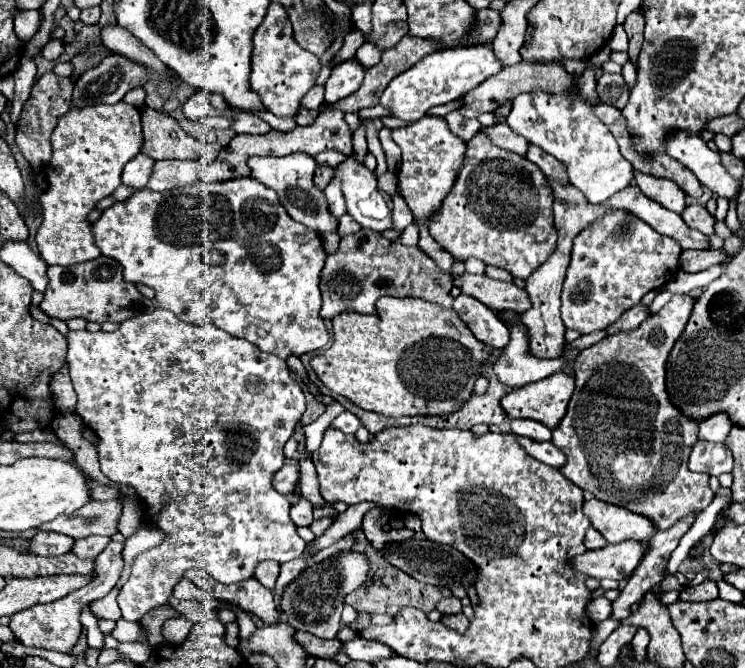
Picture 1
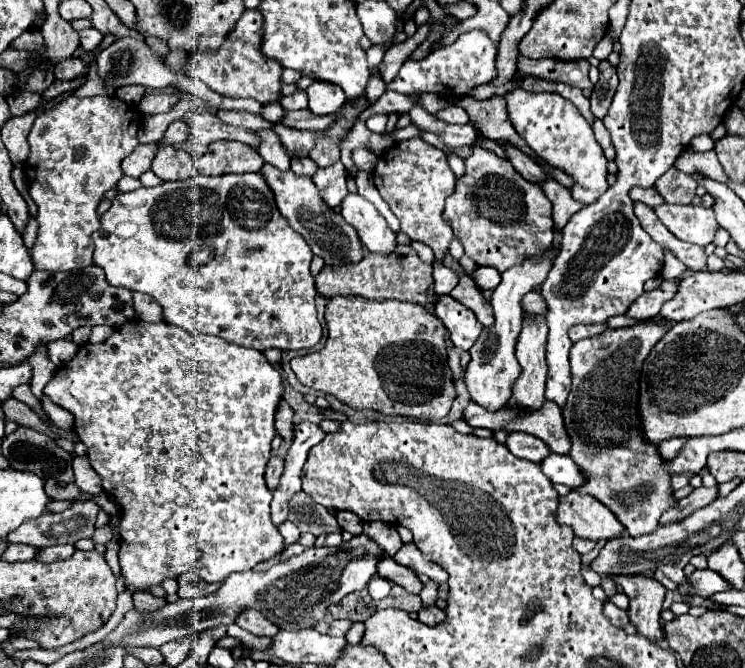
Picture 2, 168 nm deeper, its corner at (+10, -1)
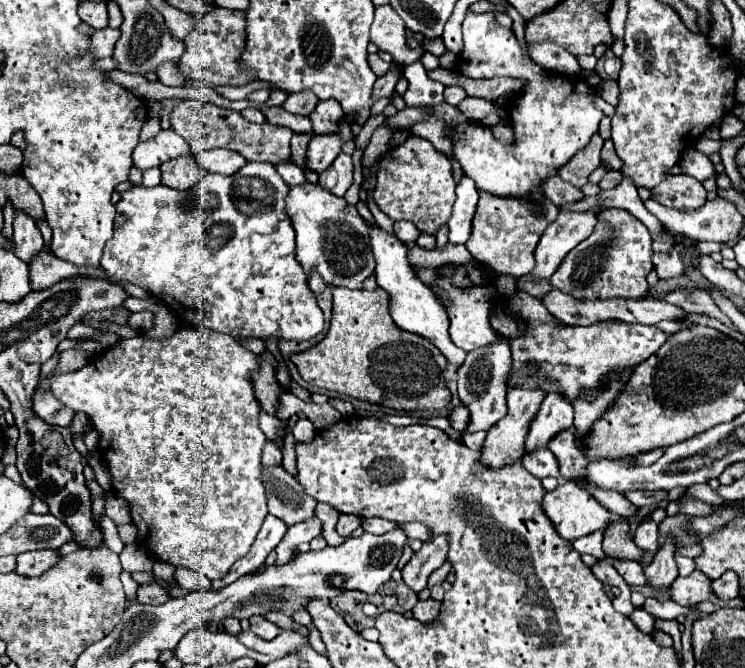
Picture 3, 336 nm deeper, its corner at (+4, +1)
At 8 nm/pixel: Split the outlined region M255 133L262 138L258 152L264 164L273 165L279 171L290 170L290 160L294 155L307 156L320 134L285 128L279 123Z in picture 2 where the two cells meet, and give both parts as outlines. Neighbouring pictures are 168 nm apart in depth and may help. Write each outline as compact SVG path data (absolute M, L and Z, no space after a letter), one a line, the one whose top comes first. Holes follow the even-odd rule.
M274 123L271 129L284 145L289 157L294 155L307 156L311 146L314 146L319 132L302 132L300 130L285 128L284 125Z
M270 128L261 129L255 133L262 138L258 152L264 160L264 164L273 165L279 171L289 171L291 157L289 157L289 153L287 153L275 131Z

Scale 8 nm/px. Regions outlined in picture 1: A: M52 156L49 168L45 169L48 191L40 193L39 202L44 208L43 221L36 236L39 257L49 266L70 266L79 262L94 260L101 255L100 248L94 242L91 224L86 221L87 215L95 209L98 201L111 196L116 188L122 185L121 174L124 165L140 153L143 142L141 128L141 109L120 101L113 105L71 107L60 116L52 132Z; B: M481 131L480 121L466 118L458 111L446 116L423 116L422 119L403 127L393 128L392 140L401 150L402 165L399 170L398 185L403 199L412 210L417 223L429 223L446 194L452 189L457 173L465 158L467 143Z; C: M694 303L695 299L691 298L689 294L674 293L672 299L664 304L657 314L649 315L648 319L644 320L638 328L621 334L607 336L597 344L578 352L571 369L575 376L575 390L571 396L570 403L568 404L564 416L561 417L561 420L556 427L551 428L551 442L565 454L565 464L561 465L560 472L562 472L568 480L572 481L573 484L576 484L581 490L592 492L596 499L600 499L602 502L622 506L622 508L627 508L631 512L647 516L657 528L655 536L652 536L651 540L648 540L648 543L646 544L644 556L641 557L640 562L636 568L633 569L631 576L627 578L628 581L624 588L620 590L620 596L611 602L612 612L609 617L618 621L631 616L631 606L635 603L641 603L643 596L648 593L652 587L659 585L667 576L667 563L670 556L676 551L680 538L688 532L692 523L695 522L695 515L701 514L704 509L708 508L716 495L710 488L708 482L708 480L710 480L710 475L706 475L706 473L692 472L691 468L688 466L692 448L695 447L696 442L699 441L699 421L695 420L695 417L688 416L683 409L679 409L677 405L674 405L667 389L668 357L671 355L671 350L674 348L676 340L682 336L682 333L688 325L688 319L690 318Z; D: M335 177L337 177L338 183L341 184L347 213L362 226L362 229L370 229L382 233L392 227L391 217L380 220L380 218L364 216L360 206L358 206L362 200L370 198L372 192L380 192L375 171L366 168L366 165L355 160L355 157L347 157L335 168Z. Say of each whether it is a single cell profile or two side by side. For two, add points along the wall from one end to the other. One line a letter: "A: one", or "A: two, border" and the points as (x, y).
A: one
B: two, border (443, 116), (451, 130), (466, 143)
C: two, border (694, 515), (685, 515), (671, 526), (657, 531)
D: one

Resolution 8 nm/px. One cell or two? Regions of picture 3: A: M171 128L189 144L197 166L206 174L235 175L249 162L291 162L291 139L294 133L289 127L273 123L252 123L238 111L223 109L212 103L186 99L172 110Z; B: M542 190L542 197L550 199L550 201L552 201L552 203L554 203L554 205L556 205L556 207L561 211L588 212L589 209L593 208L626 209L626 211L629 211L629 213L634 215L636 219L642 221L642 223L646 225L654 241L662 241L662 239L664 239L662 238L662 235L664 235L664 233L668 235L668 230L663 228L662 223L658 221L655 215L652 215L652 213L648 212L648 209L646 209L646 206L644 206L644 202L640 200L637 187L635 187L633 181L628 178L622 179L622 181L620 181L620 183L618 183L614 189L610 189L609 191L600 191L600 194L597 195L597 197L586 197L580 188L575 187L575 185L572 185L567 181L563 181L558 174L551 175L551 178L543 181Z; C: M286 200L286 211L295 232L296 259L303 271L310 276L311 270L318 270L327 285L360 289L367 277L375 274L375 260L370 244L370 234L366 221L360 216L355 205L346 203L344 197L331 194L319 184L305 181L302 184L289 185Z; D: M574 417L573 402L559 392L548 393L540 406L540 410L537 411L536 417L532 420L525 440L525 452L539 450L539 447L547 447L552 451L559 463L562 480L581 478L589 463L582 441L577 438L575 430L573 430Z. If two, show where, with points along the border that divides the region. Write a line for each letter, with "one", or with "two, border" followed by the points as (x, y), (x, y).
A: two, border (194, 155), (207, 148), (224, 147), (240, 153), (248, 162)
B: two, border (584, 195), (581, 199), (566, 202), (559, 208)
C: one
D: two, border (572, 428), (567, 427), (560, 430), (546, 444), (547, 446)

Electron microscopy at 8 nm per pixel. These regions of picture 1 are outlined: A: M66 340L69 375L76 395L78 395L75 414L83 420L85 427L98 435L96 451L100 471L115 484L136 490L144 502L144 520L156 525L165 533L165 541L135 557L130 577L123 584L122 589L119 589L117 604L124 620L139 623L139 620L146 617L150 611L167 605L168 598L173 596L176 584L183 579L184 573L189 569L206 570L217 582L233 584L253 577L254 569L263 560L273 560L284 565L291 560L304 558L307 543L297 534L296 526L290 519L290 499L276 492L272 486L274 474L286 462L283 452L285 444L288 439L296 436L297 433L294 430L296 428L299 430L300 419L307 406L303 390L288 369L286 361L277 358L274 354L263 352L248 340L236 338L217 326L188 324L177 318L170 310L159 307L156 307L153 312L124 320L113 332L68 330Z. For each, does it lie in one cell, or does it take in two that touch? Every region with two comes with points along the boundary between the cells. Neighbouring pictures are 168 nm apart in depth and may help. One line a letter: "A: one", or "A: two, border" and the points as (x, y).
A: one

